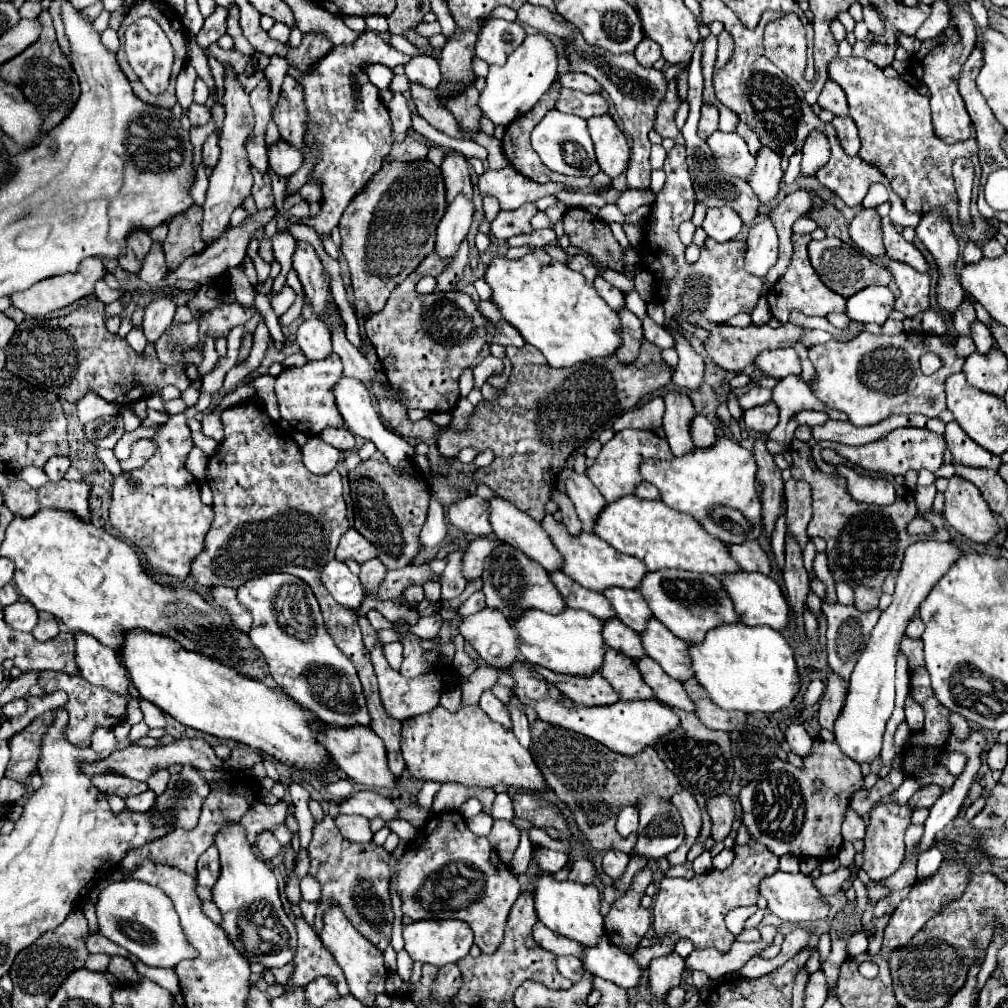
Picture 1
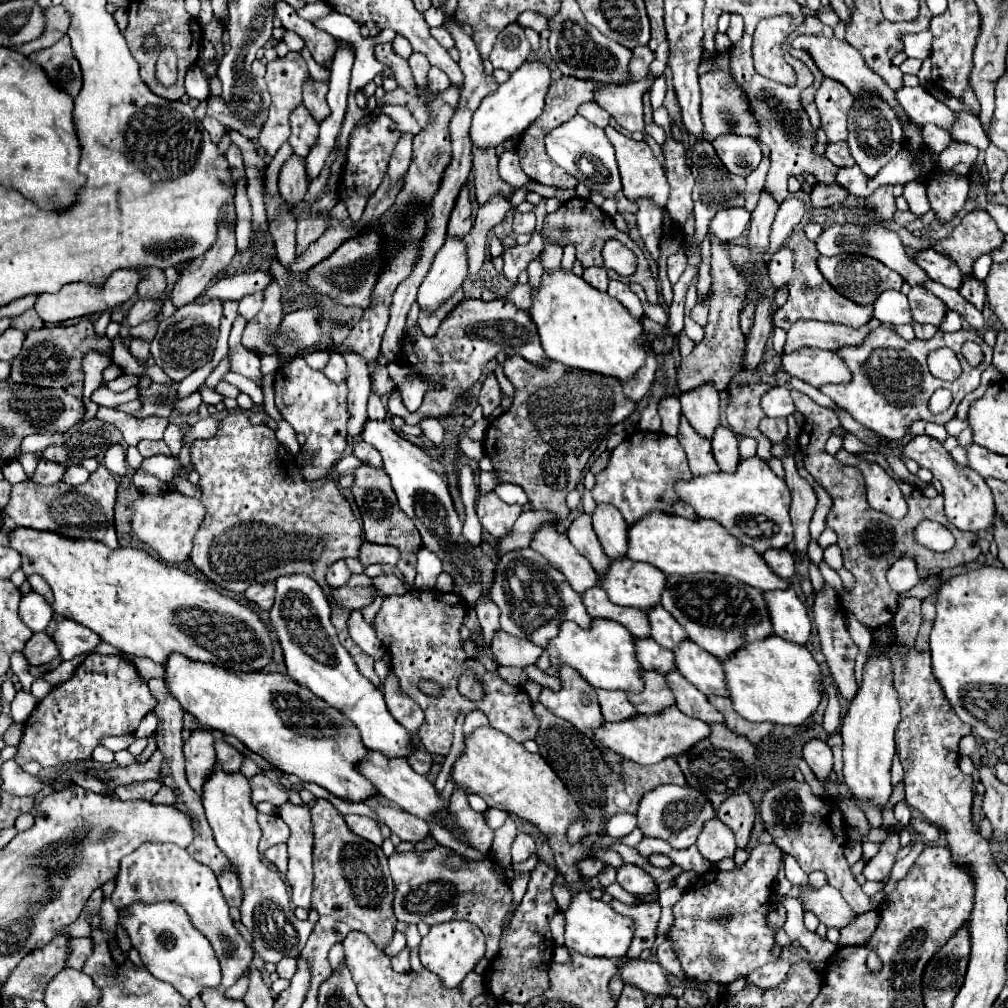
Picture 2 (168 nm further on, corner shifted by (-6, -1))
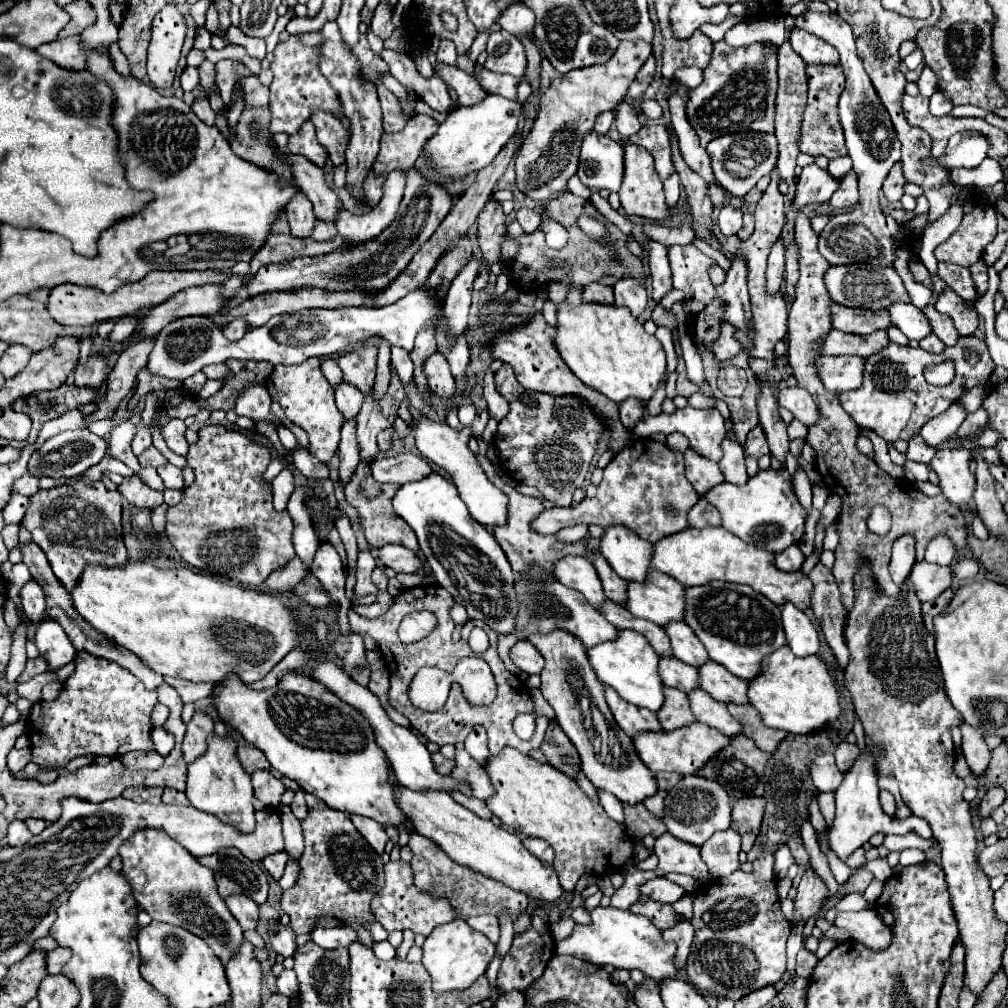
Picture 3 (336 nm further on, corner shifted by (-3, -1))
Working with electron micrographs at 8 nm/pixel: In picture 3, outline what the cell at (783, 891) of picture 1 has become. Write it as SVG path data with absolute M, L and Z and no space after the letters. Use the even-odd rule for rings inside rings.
M837 911L837 917L833 921L839 929L849 931L851 939L867 945L869 949L885 949L891 943L891 931L883 925L877 911Z

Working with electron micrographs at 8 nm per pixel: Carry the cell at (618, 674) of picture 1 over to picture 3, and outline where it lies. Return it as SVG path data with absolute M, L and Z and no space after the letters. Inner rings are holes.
M663 687L663 689L665 689L665 701L663 701L661 709L655 713L661 727L665 731L673 731L677 727L695 723L695 717L689 709L687 695L679 689L673 689L673 687Z

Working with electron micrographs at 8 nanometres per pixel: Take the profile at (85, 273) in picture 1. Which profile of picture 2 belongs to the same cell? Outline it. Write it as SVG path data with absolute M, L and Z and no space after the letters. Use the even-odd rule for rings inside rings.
M122 269L120 273L112 273L112 277L108 279L108 285L104 285L104 289L92 289L92 285L84 285L84 283L68 283L56 293L38 295L34 309L40 313L40 317L46 325L58 325L66 319L78 319L78 317L86 317L92 313L102 313L106 309L112 311L112 309L120 307L122 303L126 303L136 293L142 277L144 275L140 271Z

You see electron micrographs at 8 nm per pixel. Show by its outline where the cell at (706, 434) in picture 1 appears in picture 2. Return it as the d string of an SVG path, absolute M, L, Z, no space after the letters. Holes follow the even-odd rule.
M720 425L720 429L716 429L716 433L712 437L712 451L724 473L736 473L736 467L740 461L738 439L730 429L726 429L722 425Z

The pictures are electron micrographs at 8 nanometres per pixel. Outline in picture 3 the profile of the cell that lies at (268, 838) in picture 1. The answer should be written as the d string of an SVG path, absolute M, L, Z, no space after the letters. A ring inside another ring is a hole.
M279 851L279 853L273 853L273 855L269 855L269 857L263 859L263 865L271 873L273 879L281 879L283 869L285 869L285 863L287 863L287 857L289 855L285 851Z

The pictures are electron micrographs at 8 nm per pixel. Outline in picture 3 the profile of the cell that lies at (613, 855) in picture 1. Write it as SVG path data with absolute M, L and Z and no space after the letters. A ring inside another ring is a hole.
M665 877L645 881L645 883L639 887L639 891L641 891L643 895L649 895L653 901L659 901L659 903L675 903L675 901L679 901L679 899L685 895L683 887L671 883L671 881L665 879Z

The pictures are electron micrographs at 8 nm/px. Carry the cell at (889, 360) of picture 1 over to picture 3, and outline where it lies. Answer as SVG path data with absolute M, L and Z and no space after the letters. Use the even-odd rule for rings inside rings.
M961 335L961 341L957 341L957 345L953 345L953 347L945 347L943 353L929 353L921 347L913 349L913 347L889 343L885 349L865 357L863 385L855 391L839 393L839 401L841 401L841 407L851 415L851 419L859 427L873 429L879 437L883 437L889 443L893 443L897 439L909 441L913 435L919 433L919 429L929 419L945 413L945 409L949 409L949 405L953 405L965 391L969 391L977 385L985 385L989 381L991 373L993 373L993 361L989 357L987 345L983 339L977 339L973 335L969 335L969 337ZM965 347L973 347L979 351L981 361L975 367L971 367L965 361L965 355L963 355ZM945 359L955 361L955 367L957 367L955 381L947 387L929 385L923 377L923 367L927 363L941 363Z

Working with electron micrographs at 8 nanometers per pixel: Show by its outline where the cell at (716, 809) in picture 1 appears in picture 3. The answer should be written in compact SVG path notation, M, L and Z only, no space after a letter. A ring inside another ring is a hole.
M741 797L733 803L733 813L731 813L731 829L735 829L741 835L741 849L747 853L761 827L763 819L763 809L765 809L765 799L763 797Z

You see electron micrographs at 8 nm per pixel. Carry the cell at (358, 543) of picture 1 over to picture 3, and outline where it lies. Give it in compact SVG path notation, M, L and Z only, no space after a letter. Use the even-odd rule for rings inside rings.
M385 545L377 549L377 559L383 567L389 567L397 573L413 573L419 565L423 565L411 549L405 549L401 545Z

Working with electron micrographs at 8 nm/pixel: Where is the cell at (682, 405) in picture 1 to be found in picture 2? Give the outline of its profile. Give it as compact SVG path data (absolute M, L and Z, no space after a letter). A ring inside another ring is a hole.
M680 421L680 433L678 433L678 441L682 445L682 449L688 455L688 465L690 471L700 477L700 475L708 475L708 473L718 473L720 467L712 455L712 447L708 441L704 441L704 437L696 437L696 433L692 433L692 427L688 425L688 421Z

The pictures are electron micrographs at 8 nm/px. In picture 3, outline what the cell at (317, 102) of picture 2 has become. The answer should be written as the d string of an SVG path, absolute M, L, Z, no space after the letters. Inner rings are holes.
M325 111L313 113L311 123L317 129L319 143L329 151L331 163L335 167L345 163L345 149L347 149L347 141L345 141L347 131L345 131L345 127L331 113L325 113Z

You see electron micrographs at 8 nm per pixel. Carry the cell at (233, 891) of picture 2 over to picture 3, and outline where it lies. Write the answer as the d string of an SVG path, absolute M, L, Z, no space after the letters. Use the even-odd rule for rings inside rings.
M233 893L225 899L225 903L227 903L231 915L239 921L239 925L243 929L255 929L255 925L259 921L259 907L251 897Z

